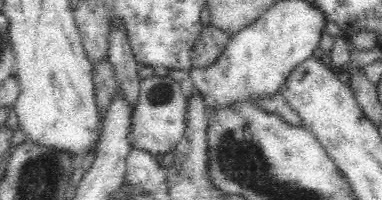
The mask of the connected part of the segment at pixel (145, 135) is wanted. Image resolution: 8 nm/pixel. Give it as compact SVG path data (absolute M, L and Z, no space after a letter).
M146 76L138 83L138 90L133 102L133 113L129 126L128 138L131 150L150 156L164 156L173 152L182 138L185 127L186 103L180 90L179 82L172 77Z

